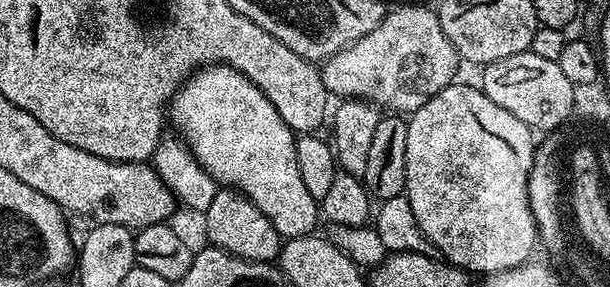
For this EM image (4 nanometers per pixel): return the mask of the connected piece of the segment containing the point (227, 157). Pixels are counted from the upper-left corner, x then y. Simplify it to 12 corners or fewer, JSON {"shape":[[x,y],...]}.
{"shape":[[229,66],[196,71],[170,122],[281,239],[317,229],[297,135]]}

